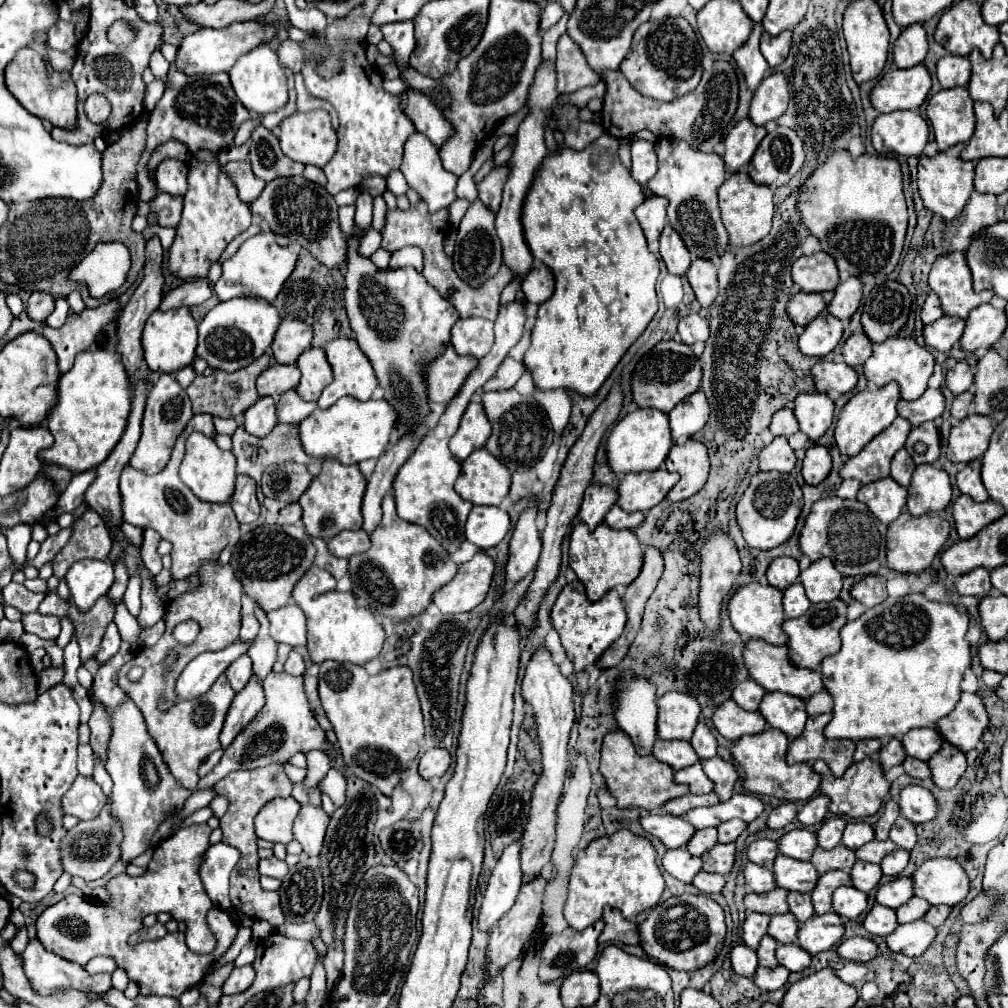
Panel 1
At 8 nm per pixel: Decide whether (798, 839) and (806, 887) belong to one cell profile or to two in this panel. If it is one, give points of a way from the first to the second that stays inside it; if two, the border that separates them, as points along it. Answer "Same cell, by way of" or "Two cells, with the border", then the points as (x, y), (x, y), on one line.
Two cells, with the border (779, 854), (784, 854), (788, 857), (799, 859), (800, 861), (811, 861)

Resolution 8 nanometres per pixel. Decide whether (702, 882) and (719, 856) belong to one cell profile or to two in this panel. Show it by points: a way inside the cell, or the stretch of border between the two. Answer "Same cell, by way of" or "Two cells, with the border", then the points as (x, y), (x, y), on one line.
Two cells, with the border (703, 870), (710, 873), (717, 873), (727, 878)

